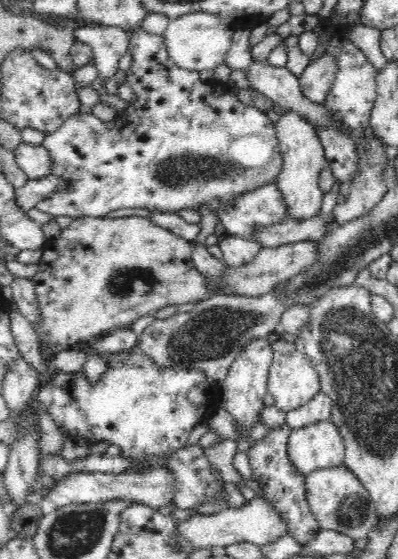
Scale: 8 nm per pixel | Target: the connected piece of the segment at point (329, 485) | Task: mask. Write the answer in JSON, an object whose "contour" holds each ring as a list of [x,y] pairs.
{"contour":[[[343,463],[332,468],[311,471],[305,478],[306,498],[321,529],[353,537],[368,537],[377,524],[376,505],[359,478]]]}

